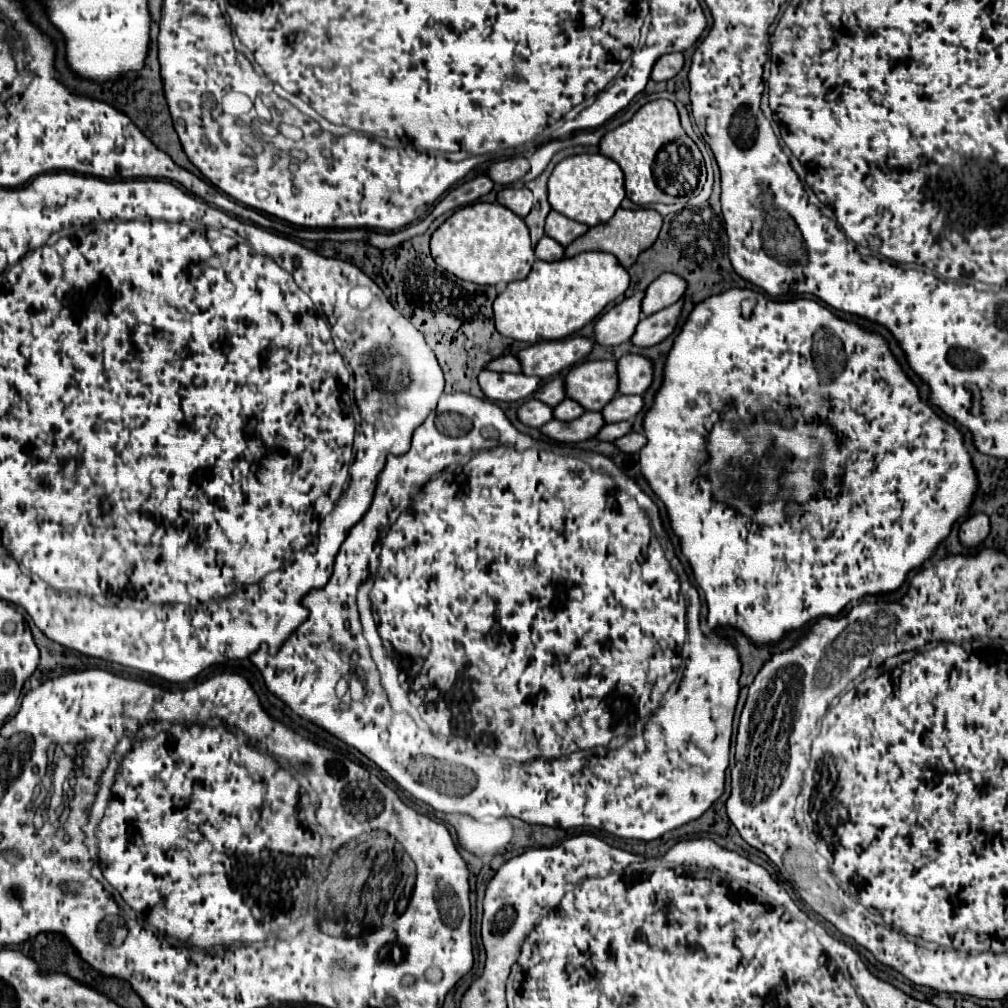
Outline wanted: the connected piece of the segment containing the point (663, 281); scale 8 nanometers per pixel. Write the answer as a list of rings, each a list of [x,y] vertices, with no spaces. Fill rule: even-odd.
[[[663,273],[659,275],[645,291],[643,309],[641,315],[647,317],[651,313],[657,313],[673,303],[677,303],[687,291],[687,281],[677,273]]]

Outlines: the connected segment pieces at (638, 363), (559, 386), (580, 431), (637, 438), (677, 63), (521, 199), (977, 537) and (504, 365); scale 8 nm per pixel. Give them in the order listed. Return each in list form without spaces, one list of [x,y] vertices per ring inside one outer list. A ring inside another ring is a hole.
[[[625,355],[617,361],[621,387],[619,393],[625,395],[643,395],[653,383],[653,361],[645,355]]]
[[[553,377],[545,385],[541,385],[535,393],[535,397],[551,407],[557,407],[565,399],[565,381],[563,377]]]
[[[585,411],[579,419],[573,419],[573,421],[553,419],[545,427],[541,427],[541,431],[547,437],[561,441],[561,443],[579,443],[579,441],[587,441],[587,439],[597,437],[597,431],[601,431],[603,425],[605,425],[605,419],[601,413]]]
[[[631,433],[631,435],[625,435],[619,441],[615,441],[615,445],[625,453],[639,453],[643,443],[645,443],[645,435],[643,433]]]
[[[669,53],[669,55],[663,55],[655,67],[653,67],[653,73],[651,73],[651,79],[653,81],[669,81],[673,79],[681,69],[683,69],[683,53]]]
[[[503,187],[497,193],[497,201],[519,217],[525,217],[533,207],[533,193],[527,187]]]
[[[975,513],[971,517],[967,517],[961,525],[959,525],[959,539],[965,547],[975,547],[979,545],[989,533],[989,517]]]
[[[503,355],[503,357],[497,357],[493,359],[487,369],[491,371],[499,371],[499,373],[521,373],[521,363],[515,355]]]

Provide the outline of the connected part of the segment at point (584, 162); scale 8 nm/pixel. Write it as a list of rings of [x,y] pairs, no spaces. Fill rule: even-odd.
[[[573,155],[557,163],[549,177],[549,203],[551,207],[579,223],[585,223],[589,227],[601,225],[609,221],[615,211],[619,209],[621,201],[625,199],[625,187],[623,187],[623,171],[621,167],[605,157],[605,155]]]

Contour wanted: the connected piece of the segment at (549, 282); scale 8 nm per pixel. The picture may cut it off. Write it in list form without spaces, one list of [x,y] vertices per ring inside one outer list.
[[[589,251],[551,263],[537,259],[527,279],[509,283],[495,299],[495,327],[501,335],[523,343],[563,339],[591,323],[605,305],[623,295],[627,287],[629,273],[611,253]]]

